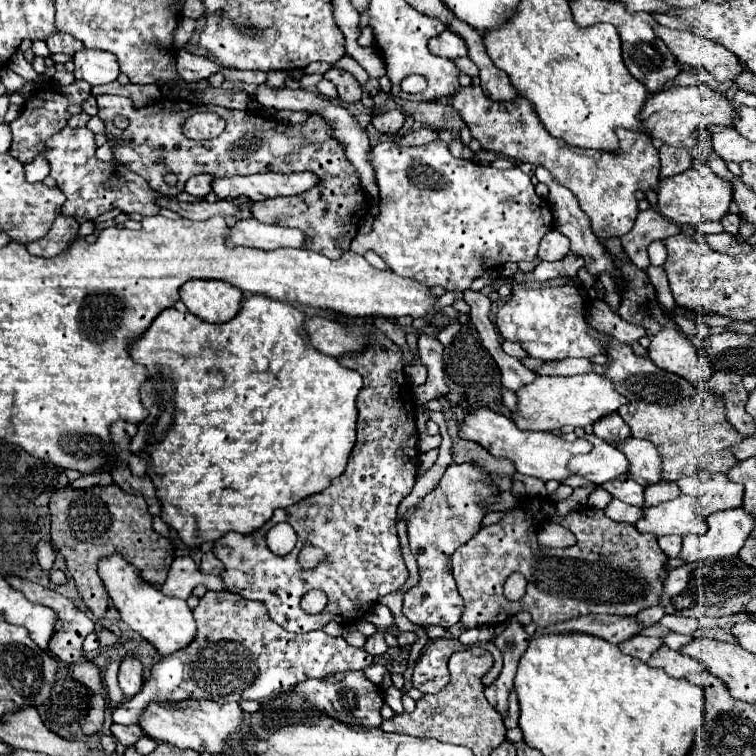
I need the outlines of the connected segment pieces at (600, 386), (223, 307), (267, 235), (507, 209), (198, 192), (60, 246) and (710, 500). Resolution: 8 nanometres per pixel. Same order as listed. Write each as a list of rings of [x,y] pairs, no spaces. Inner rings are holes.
[[[597,373],[571,375],[571,377],[535,377],[529,385],[517,391],[517,413],[511,415],[521,431],[555,431],[563,427],[585,427],[593,425],[601,415],[615,413],[625,405],[613,383],[601,379]]]
[[[187,281],[179,293],[185,307],[207,323],[227,323],[239,313],[243,301],[243,291],[221,281]]]
[[[254,218],[240,220],[230,228],[226,244],[230,248],[255,247],[255,249],[281,249],[301,247],[305,241],[303,231],[279,225],[265,225]]]
[[[435,139],[427,145],[421,145],[421,147],[401,147],[393,141],[387,141],[387,143],[379,143],[375,145],[373,149],[373,167],[377,171],[377,185],[379,185],[379,191],[381,191],[381,199],[379,199],[379,209],[381,209],[381,215],[375,219],[375,225],[373,225],[373,231],[369,235],[357,235],[349,249],[353,253],[359,253],[363,255],[365,251],[373,249],[389,267],[393,273],[401,275],[401,277],[409,277],[417,283],[423,283],[427,287],[443,287],[445,291],[467,291],[471,287],[471,283],[481,277],[487,269],[493,269],[493,267],[499,267],[499,265],[505,265],[507,261],[533,261],[535,255],[537,255],[537,247],[539,247],[539,241],[541,237],[553,229],[553,213],[551,213],[551,207],[545,199],[537,197],[535,193],[535,185],[531,183],[529,175],[525,175],[519,167],[513,167],[513,169],[507,169],[507,171],[499,171],[491,165],[479,165],[479,163],[473,163],[473,161],[465,161],[465,159],[455,159],[449,149],[447,149],[447,143],[443,143],[441,139]]]
[[[209,175],[191,177],[185,185],[185,193],[193,195],[193,197],[207,197],[211,193],[211,181],[213,181],[213,177],[209,177]]]
[[[59,215],[53,223],[53,229],[43,239],[27,243],[27,249],[39,257],[55,257],[57,253],[65,251],[73,239],[77,239],[77,229],[79,223],[73,217]]]
[[[697,473],[695,477],[683,477],[677,481],[681,493],[693,495],[699,499],[701,519],[711,513],[735,509],[743,503],[743,485],[729,481],[725,473]]]

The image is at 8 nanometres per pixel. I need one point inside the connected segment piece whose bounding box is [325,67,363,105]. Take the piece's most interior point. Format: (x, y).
(349, 90)

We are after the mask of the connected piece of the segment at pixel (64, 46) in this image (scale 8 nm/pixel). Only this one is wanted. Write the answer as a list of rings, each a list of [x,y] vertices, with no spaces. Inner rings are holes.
[[[51,33],[45,39],[45,43],[47,43],[47,47],[49,47],[51,53],[69,53],[69,55],[73,55],[73,53],[77,53],[77,51],[83,49],[81,41],[77,41],[71,35],[65,35],[65,33]]]

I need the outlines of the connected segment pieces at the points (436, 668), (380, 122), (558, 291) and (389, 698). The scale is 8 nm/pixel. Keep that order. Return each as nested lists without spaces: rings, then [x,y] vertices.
[[[437,639],[431,643],[413,671],[413,685],[421,693],[439,693],[449,683],[447,661],[451,653],[461,651],[463,645],[457,639]]]
[[[391,109],[387,113],[381,113],[381,115],[373,117],[373,127],[379,133],[395,135],[403,127],[403,121],[405,121],[405,115],[401,111],[397,111],[397,109]]]
[[[513,287],[511,301],[507,301],[497,313],[497,329],[503,339],[517,341],[527,355],[553,361],[565,357],[593,357],[603,353],[603,347],[589,335],[593,329],[585,319],[587,301],[579,295],[577,287],[551,287],[551,289],[525,289]]]
[[[389,687],[385,689],[385,703],[395,711],[395,713],[401,713],[403,711],[403,703],[401,703],[401,691],[395,689],[395,687]]]

